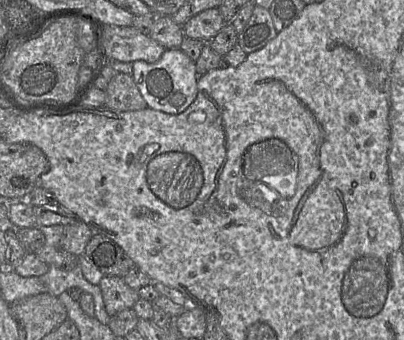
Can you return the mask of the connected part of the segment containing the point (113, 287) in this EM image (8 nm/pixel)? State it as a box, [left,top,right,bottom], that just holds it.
[99,276,140,317]

